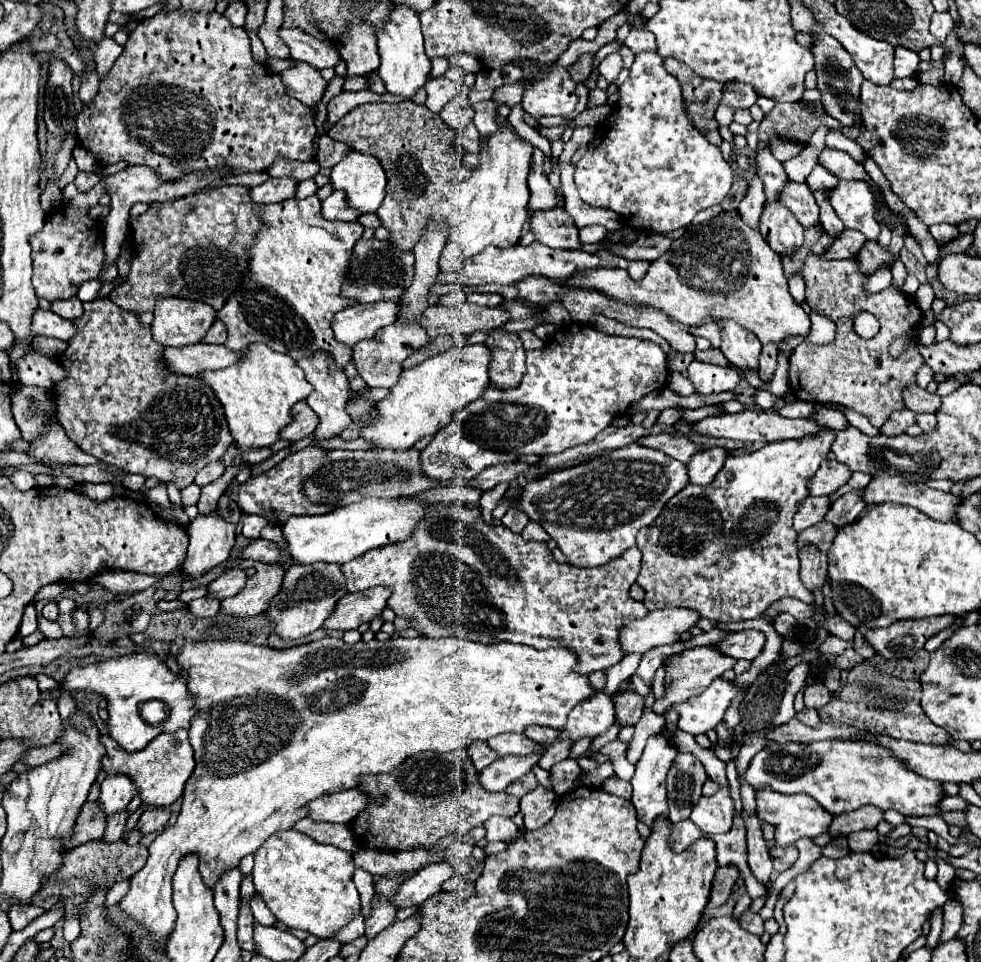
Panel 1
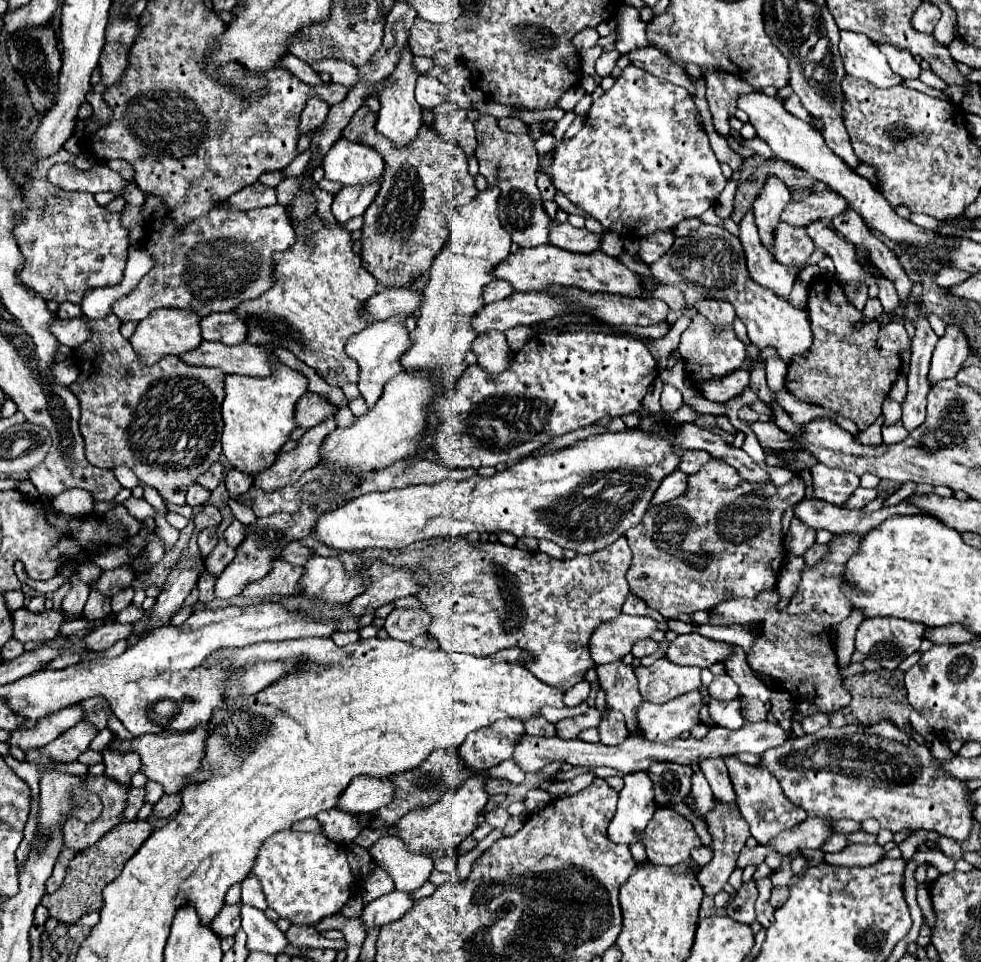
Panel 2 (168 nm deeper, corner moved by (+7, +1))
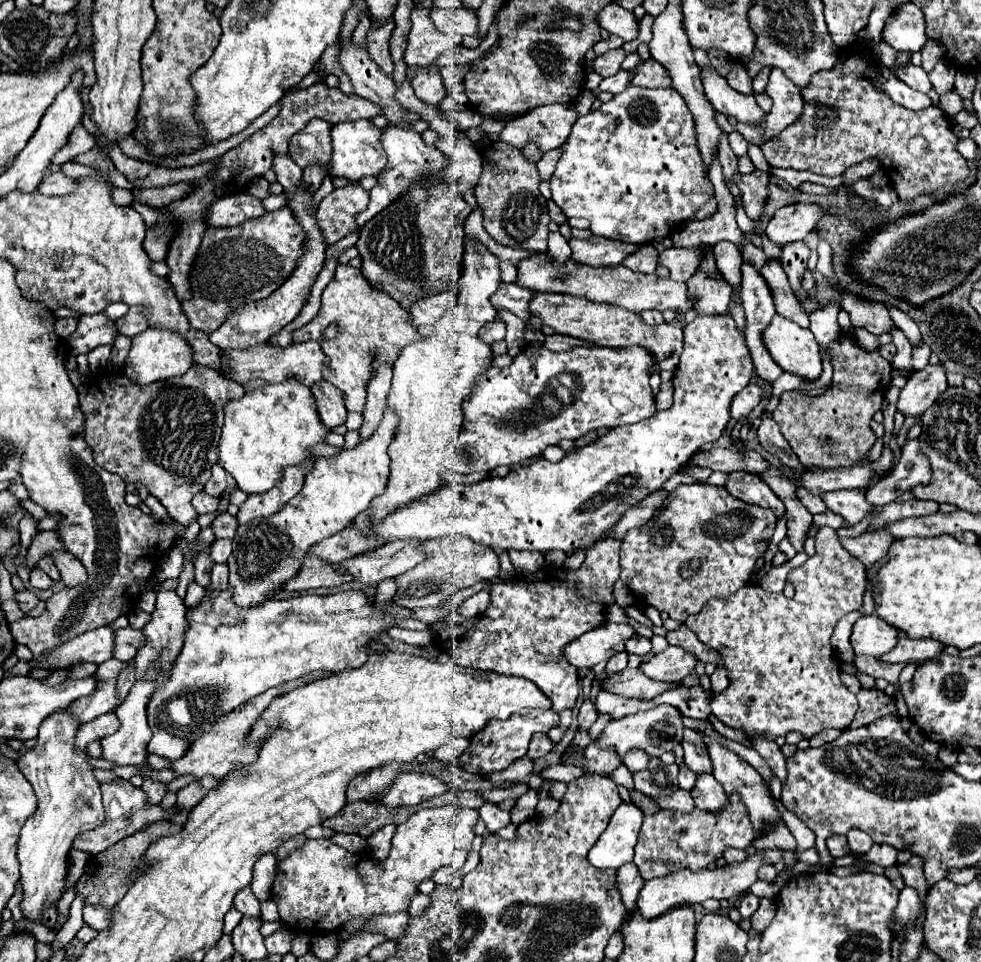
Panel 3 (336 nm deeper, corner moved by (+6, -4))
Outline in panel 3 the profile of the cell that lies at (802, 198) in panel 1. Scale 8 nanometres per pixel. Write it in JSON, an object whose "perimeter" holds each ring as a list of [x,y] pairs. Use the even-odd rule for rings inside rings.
{"perimeter":[[[842,291],[842,309],[850,313],[850,321],[854,327],[864,327],[874,335],[888,333],[894,325],[888,309],[882,303],[864,299],[852,291]]]}

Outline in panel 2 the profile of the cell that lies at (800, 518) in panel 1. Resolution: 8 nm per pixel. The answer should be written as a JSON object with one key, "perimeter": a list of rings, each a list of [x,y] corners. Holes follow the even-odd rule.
{"perimeter":[[[811,498],[795,504],[795,516],[803,524],[815,530],[823,528],[833,534],[851,532],[857,536],[865,536],[869,530],[877,528],[891,516],[913,516],[913,514],[927,514],[927,512],[919,510],[915,504],[909,502],[901,502],[897,506],[883,506],[881,510],[871,514],[865,514],[863,510],[831,506],[829,502],[823,502],[819,498]]]}

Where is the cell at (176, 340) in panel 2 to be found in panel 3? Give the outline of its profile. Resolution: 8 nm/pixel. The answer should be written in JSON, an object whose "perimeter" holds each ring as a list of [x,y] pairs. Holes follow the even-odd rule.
{"perimeter":[[[146,329],[140,335],[132,337],[132,349],[126,359],[126,375],[140,385],[150,385],[154,381],[164,381],[174,375],[184,375],[192,365],[192,347],[180,339],[174,331],[156,331]]]}

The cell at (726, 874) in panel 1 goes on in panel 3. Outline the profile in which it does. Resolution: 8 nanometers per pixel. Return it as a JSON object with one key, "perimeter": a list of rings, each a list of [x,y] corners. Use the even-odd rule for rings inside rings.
{"perimeter":[[[708,773],[698,775],[698,783],[692,789],[692,797],[696,801],[696,809],[700,809],[700,811],[720,813],[728,805],[728,795],[720,787],[720,783],[716,783],[716,779]]]}

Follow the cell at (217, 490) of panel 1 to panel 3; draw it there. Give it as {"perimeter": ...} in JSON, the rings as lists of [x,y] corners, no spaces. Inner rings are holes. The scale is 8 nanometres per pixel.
{"perimeter":[[[222,513],[222,515],[218,515],[212,521],[210,527],[212,527],[212,531],[214,531],[216,537],[220,537],[220,539],[232,539],[234,533],[236,533],[238,523],[236,523],[236,519],[230,513]]]}

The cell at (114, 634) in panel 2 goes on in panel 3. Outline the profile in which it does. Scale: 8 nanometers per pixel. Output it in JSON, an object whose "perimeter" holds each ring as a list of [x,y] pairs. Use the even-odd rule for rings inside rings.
{"perimeter":[[[124,627],[124,629],[118,629],[116,631],[116,651],[114,651],[114,657],[118,661],[130,661],[138,647],[144,643],[144,635],[142,631],[136,631],[132,627]]]}

